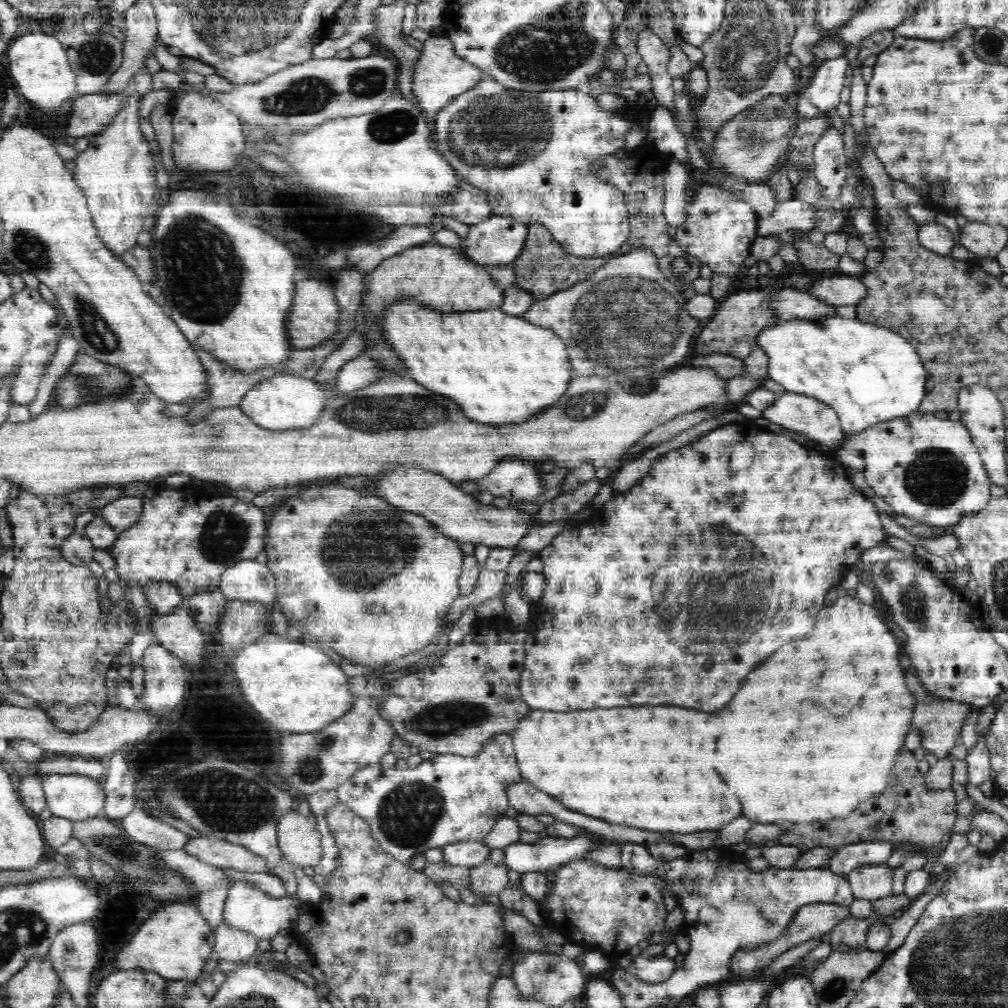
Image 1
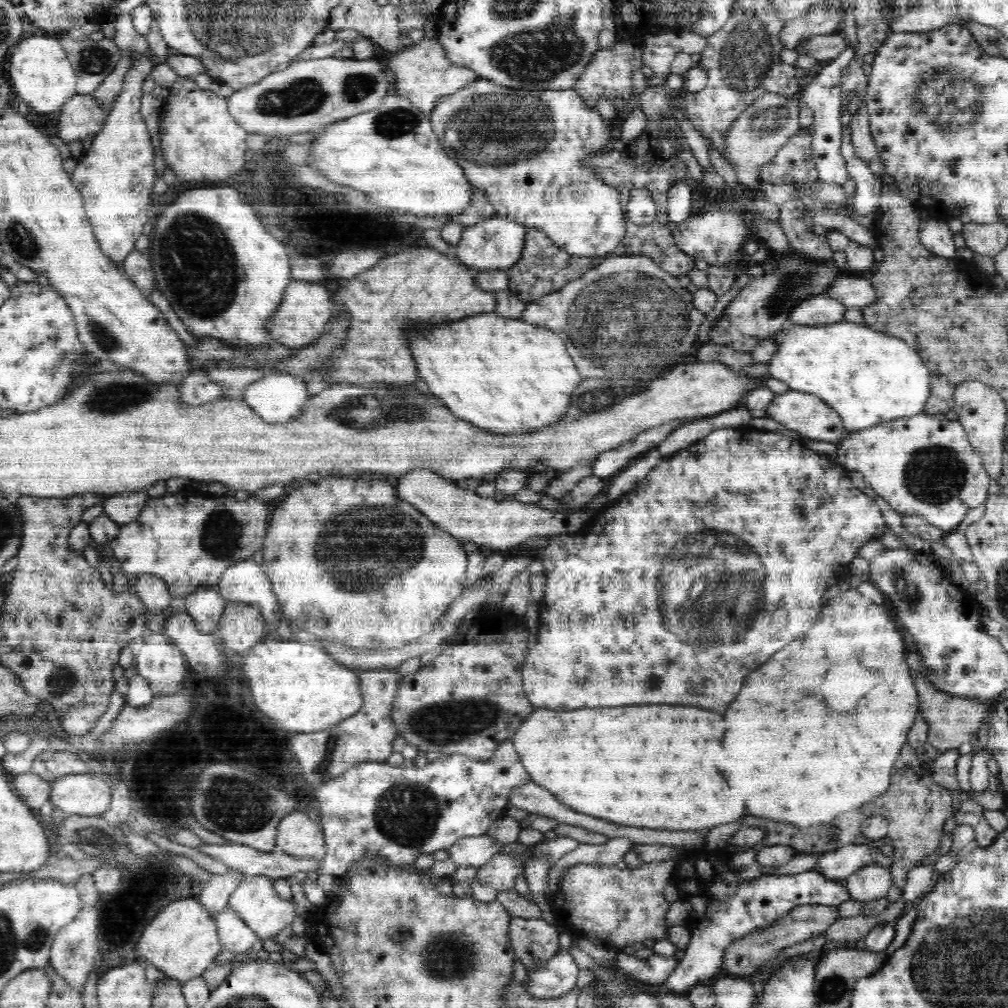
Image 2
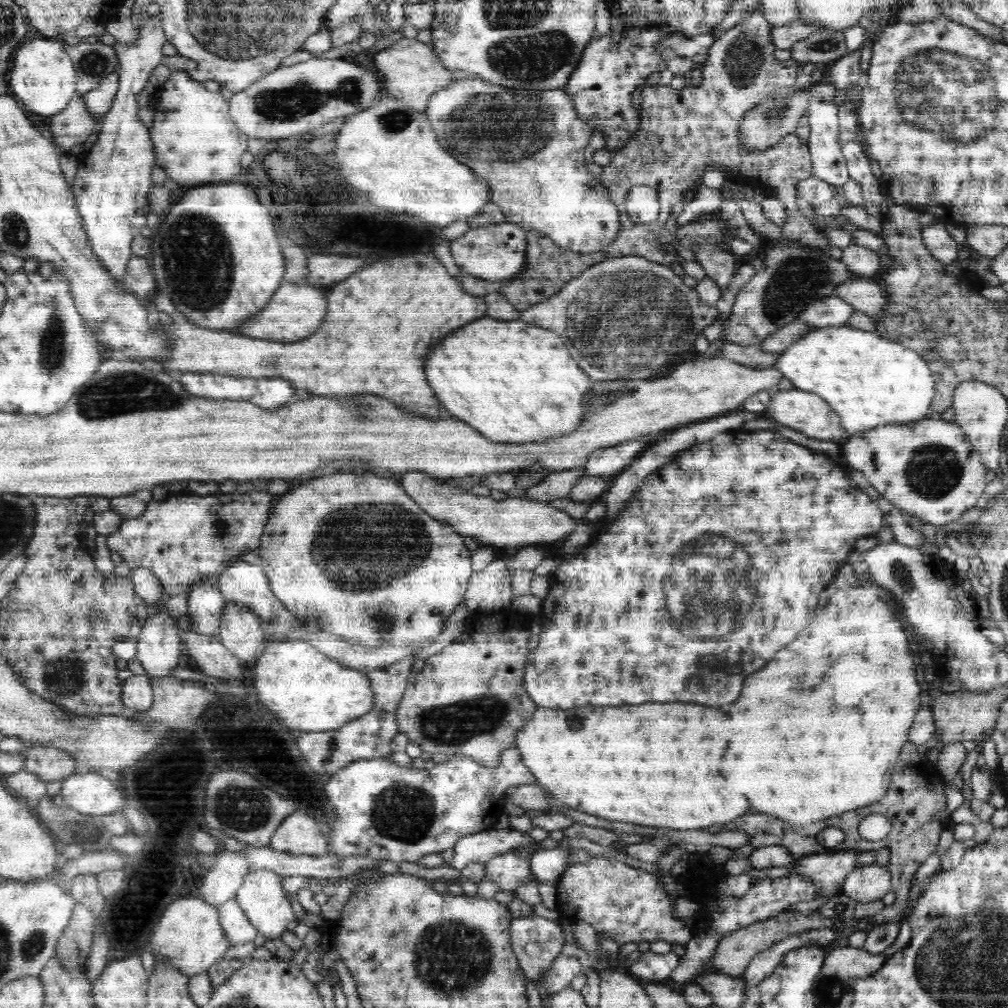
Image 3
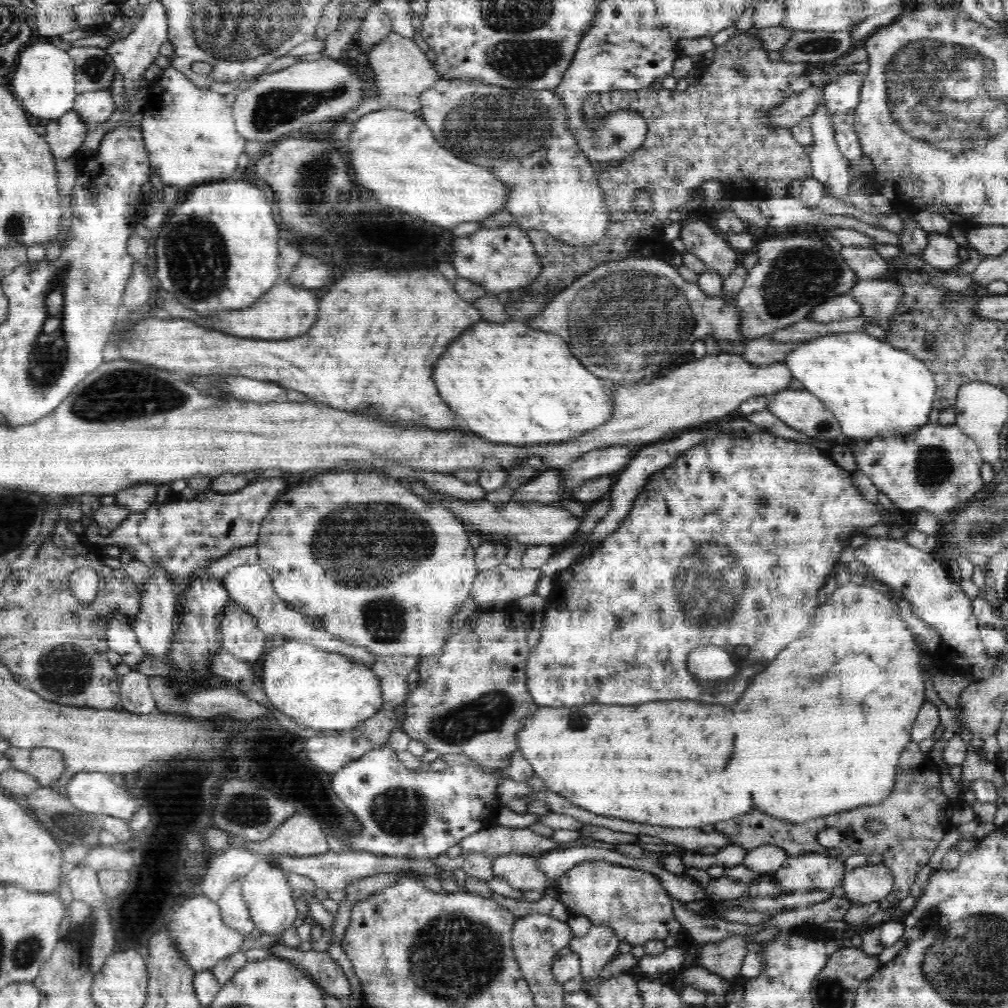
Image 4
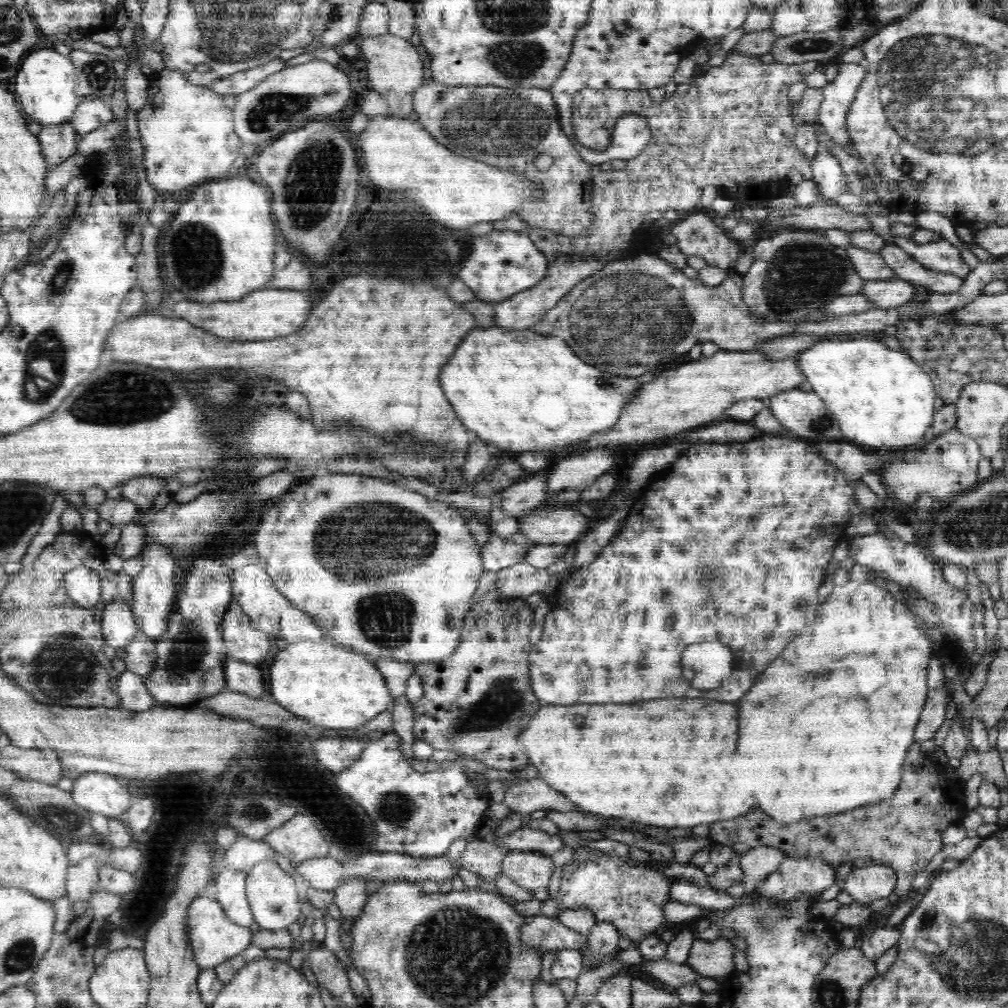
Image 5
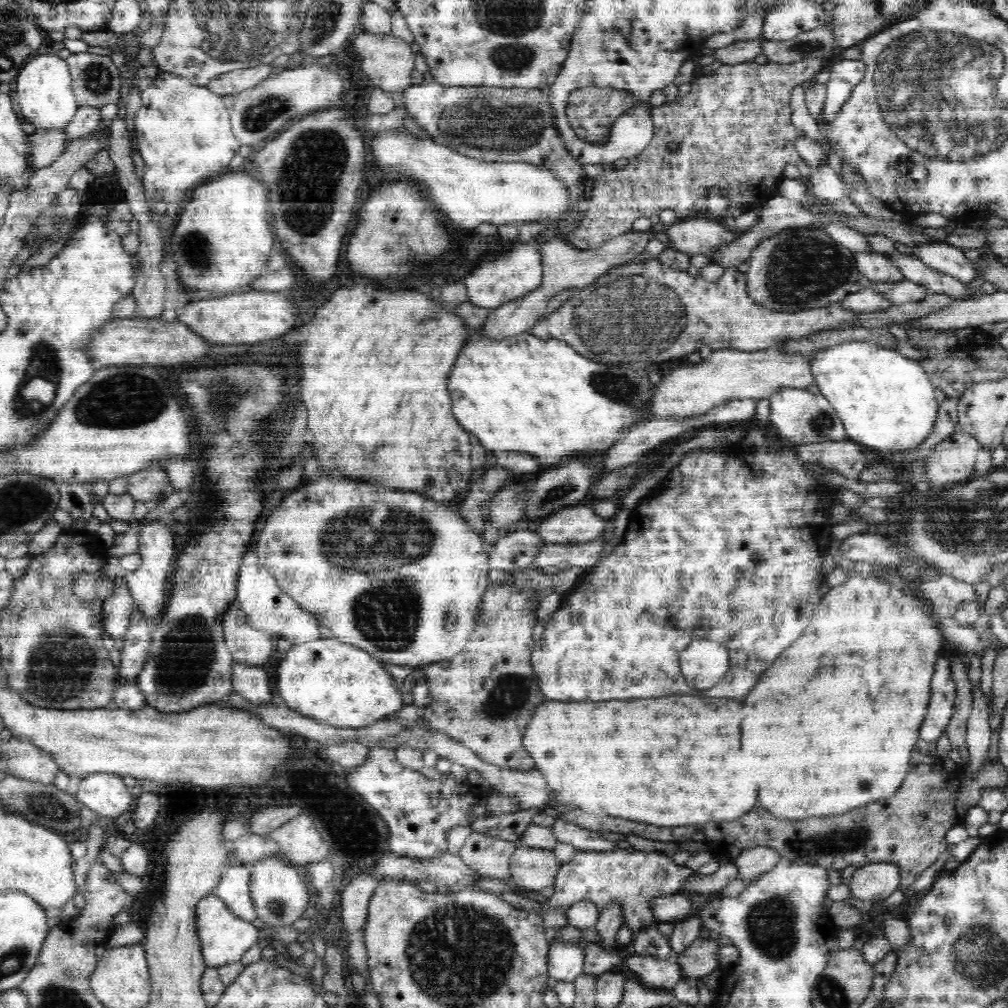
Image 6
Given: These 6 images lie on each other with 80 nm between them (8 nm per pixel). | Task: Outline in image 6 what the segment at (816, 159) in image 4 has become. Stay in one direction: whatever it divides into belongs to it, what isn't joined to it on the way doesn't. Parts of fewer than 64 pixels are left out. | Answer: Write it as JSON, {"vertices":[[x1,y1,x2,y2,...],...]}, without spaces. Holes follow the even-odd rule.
{"vertices":[[824,162,818,168,813,168,809,180,810,185,812,185,809,189,811,196,817,202,836,202,836,200,844,198,846,194,846,186,842,178,836,174,836,170,833,170,827,162]]}

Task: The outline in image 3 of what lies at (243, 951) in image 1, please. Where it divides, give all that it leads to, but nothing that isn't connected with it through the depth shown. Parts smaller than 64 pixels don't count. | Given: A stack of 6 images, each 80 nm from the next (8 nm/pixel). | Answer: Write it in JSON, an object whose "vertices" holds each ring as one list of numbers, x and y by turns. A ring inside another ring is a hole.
{"vertices":[[235,896,217,907,218,916,225,933,232,939,232,945,253,942,258,936,257,928,249,921,246,913,238,906]]}

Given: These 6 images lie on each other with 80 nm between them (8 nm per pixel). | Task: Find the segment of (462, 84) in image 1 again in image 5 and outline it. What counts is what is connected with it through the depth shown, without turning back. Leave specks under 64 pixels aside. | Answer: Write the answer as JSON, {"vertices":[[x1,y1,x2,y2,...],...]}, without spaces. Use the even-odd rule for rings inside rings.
{"vertices":[[370,36,362,38,361,52,364,52,365,60,368,60,369,82,374,91,379,92,388,102,390,116,395,118,408,118,414,116,414,104,412,92,422,86,424,79,424,63,416,47,408,39,398,37,398,42,380,42,380,37]]}

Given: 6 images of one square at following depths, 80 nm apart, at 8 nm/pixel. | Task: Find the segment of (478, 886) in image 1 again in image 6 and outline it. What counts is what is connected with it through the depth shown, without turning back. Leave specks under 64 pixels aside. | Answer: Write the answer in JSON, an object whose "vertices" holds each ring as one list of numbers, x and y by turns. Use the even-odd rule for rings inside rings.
{"vertices":[[517,846,510,858,509,875,512,876,517,886,522,886,528,891,539,892,545,886,554,884,557,872,562,864,556,859,553,850,542,848,532,848,526,846]]}

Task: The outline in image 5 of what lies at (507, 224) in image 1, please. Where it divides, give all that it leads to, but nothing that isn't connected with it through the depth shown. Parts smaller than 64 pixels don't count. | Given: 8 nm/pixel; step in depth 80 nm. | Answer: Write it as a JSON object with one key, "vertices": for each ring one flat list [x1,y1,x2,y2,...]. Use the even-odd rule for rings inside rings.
{"vertices":[[493,229,486,236,474,237,471,242,470,253,462,263,457,276,476,292,476,298,482,301,496,304,536,286,546,276,546,257,538,251,527,234]]}

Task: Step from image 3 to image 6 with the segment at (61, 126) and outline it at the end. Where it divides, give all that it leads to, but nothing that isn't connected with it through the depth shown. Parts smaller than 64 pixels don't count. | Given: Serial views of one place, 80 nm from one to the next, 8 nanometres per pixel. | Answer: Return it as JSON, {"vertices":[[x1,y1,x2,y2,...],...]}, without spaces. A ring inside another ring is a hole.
{"vertices":[[37,130,29,136,31,143,31,168,34,170,51,166,66,151,66,130]]}

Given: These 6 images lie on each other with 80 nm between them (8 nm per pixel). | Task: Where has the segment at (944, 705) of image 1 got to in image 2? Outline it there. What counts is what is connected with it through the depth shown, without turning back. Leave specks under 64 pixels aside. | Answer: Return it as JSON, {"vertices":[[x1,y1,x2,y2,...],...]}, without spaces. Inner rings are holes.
{"vertices":[[924,677,917,678,916,685,919,696,917,717,922,717,926,721,926,725,928,725,927,742,930,746,934,746,939,753,943,753,946,749,959,748,972,735,977,735,980,726,986,723,989,712,987,710,995,699,976,702,971,698,952,696,932,686]]}

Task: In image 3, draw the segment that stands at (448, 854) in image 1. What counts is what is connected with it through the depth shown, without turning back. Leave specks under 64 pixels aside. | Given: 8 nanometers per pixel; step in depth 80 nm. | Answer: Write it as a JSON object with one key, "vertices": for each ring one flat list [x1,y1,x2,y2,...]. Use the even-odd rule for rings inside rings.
{"vertices":[[491,828,488,831,478,832,470,836,458,839,452,846,454,848,454,858,450,865,458,870,468,866,470,862,488,863,498,854,512,852,513,848,519,846,534,846,534,841,530,841,526,832,511,830,498,830]]}

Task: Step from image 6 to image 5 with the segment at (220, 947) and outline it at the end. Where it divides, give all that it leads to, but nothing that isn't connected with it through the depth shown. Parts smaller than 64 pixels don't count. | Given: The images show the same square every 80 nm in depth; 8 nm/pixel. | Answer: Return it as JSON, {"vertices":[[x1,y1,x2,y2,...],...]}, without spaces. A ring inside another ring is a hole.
{"vertices":[[205,895,195,898,188,908,189,946,192,946,196,963,202,969,212,969,236,957,251,945,252,933,248,926,238,926,232,922,217,899]]}

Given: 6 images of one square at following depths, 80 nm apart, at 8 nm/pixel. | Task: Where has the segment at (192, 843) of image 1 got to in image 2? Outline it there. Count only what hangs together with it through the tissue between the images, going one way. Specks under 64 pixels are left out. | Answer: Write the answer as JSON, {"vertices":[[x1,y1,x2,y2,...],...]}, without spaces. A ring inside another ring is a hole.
{"vertices":[[204,843,196,847,196,850,246,876,264,874,273,878,287,877,297,872,317,872,318,865,322,864,322,860,318,861,310,857,296,859,278,847,272,852,262,852,238,843,226,845]]}

